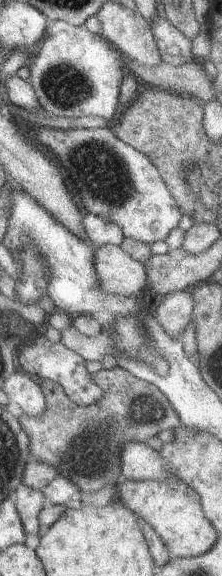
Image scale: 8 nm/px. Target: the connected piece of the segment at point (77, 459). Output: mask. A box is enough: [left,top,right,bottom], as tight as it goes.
[17,367,182,492]

